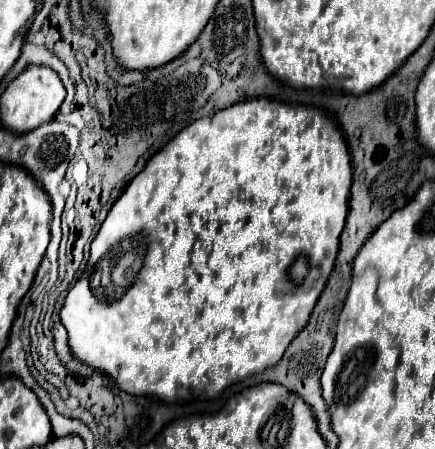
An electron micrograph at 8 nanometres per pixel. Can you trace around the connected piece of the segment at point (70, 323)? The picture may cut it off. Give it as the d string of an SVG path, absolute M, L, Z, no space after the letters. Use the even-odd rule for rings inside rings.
M251 98L219 110L213 116L195 120L169 144L165 144L131 180L121 198L111 206L97 236L93 238L85 272L69 290L59 314L69 332L69 348L73 356L101 372L107 372L117 380L119 388L129 394L157 396L167 402L189 400L197 394L219 396L231 382L239 382L255 376L255 372L259 374L267 368L273 368L281 360L293 336L297 336L297 332L307 324L311 310L333 270L339 250L339 236L345 228L345 216L349 212L351 184L353 170L345 138L331 114L321 108L285 104L271 98ZM301 256L307 264L307 274L301 282L295 282L291 278L291 268Z

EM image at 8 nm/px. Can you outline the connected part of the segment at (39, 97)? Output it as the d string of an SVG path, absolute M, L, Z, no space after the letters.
M27 66L1 96L1 122L15 134L25 134L37 126L51 122L65 100L65 88L57 72L47 66Z

